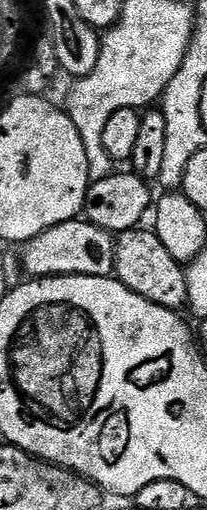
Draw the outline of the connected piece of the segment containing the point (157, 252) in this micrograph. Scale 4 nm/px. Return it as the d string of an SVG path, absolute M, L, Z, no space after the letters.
M145 228L128 229L116 234L117 250L113 272L123 287L135 291L135 295L143 295L143 299L164 309L184 310L189 303L186 266L177 261L175 255L167 251L167 247L163 247L157 232Z

